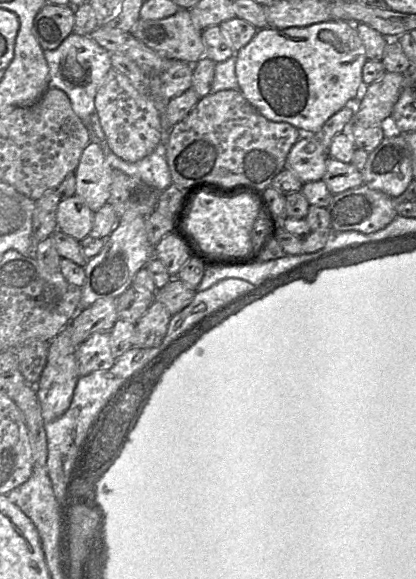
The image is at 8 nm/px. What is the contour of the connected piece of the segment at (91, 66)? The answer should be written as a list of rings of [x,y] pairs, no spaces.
[[[72,32],[54,50],[43,50],[46,59],[50,87],[62,90],[69,98],[76,115],[89,129],[89,119],[95,110],[95,97],[108,71],[112,68],[111,53],[89,36]]]

